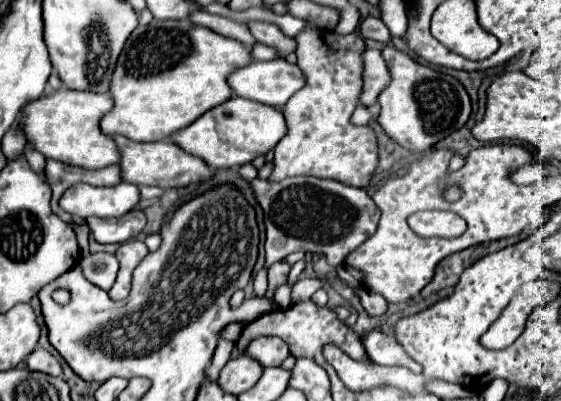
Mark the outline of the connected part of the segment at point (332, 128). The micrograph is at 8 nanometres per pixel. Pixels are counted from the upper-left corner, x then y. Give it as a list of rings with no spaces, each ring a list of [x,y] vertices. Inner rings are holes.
[[[308,24],[306,30],[296,36],[296,42],[296,56],[306,82],[284,106],[288,132],[274,148],[274,172],[270,180],[316,176],[362,188],[370,182],[378,162],[374,132],[368,126],[350,124],[350,116],[362,90],[360,54],[364,52],[364,40],[358,32],[338,36],[336,32],[318,30]]]

